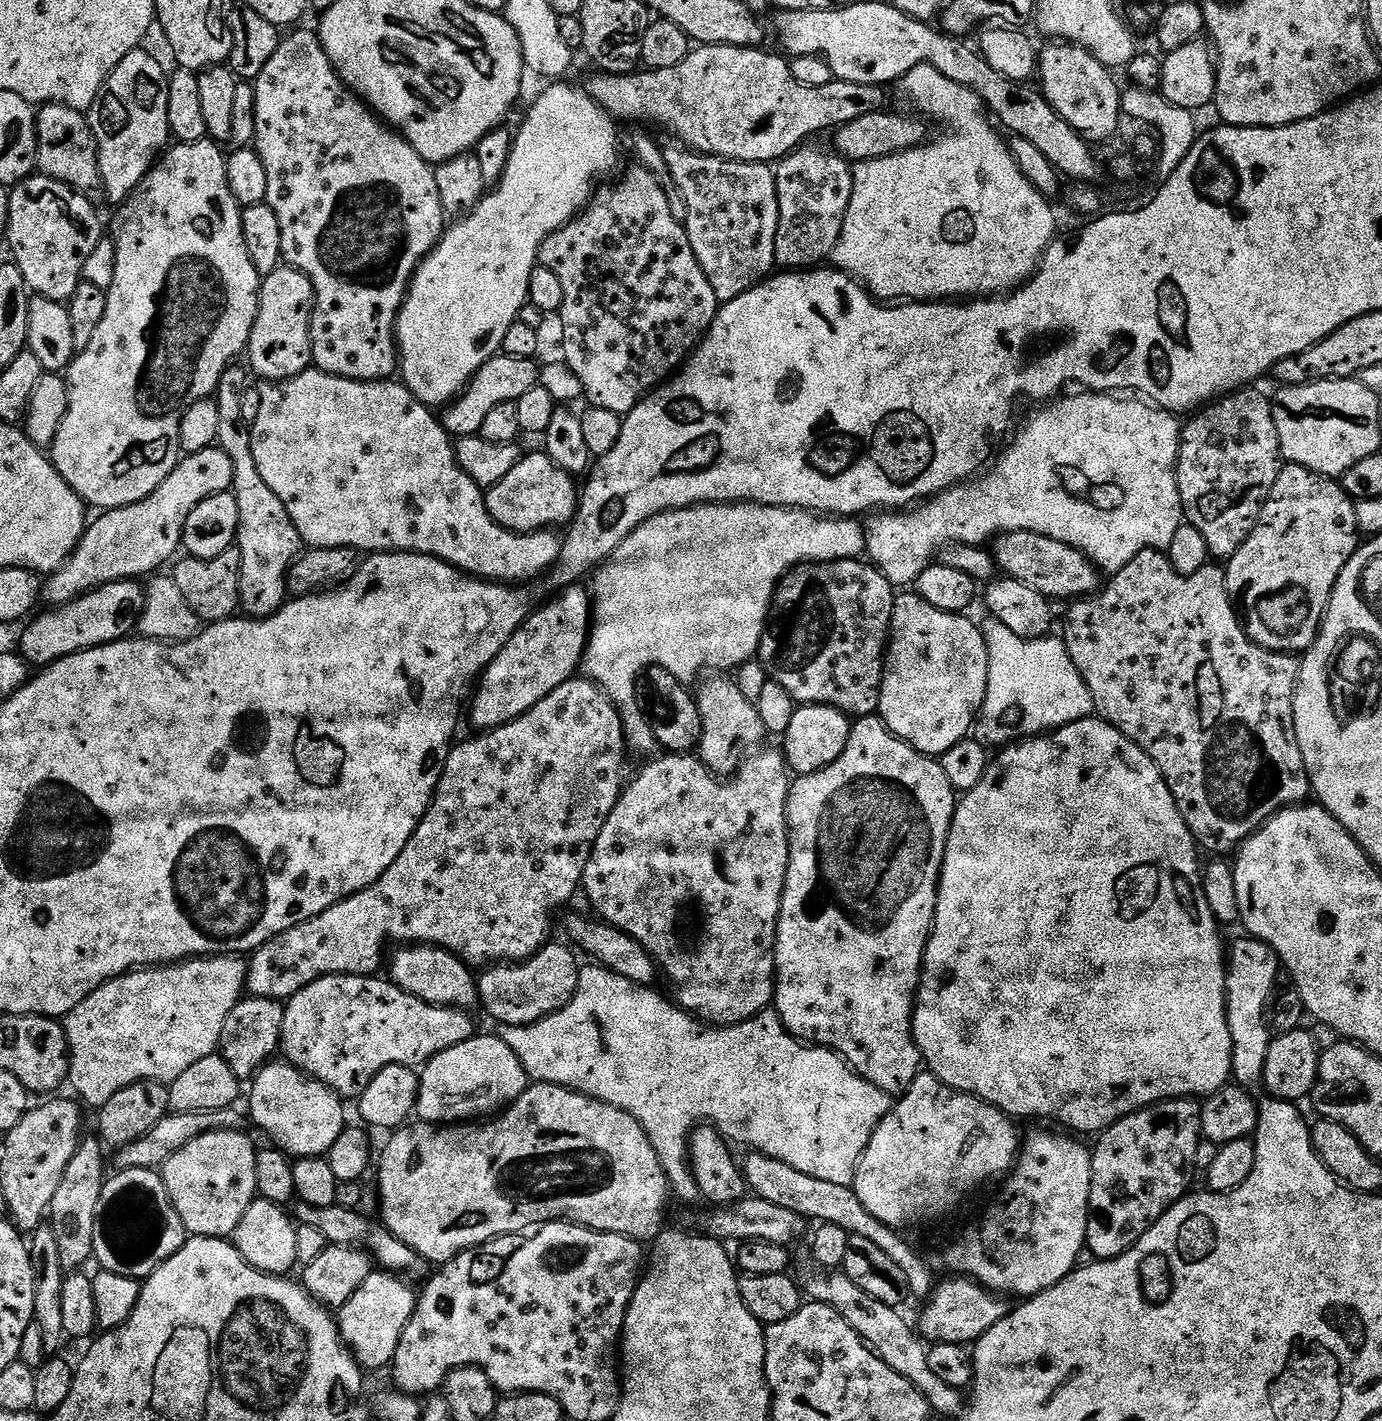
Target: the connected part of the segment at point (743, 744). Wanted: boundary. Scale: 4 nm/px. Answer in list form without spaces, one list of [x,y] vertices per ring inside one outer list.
[[[712,674],[709,676],[712,676],[712,677],[710,677],[709,680],[706,681],[705,684],[701,686],[700,692],[697,691],[695,693],[696,705],[698,706],[698,710],[702,714],[702,738],[700,739],[700,746],[698,749],[698,759],[700,759],[702,763],[704,763],[705,766],[708,767],[708,771],[714,773],[715,776],[718,776],[721,778],[727,778],[738,771],[741,764],[744,763],[749,753],[751,753],[753,749],[755,749],[757,745],[759,745],[756,743],[758,743],[759,740],[762,738],[765,739],[766,733],[765,733],[764,727],[762,726],[762,718],[758,718],[758,710],[756,709],[755,703],[752,703],[746,700],[745,695],[742,694],[742,692],[739,689],[739,686],[737,686],[735,679],[729,678],[729,680],[727,680],[727,678],[724,677],[727,675],[724,675],[724,674]]]

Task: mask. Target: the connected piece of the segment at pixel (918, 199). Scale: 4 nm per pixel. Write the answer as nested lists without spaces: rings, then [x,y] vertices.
[[[932,64],[914,66],[899,81],[898,88],[904,91],[904,96],[912,104],[917,104],[919,115],[924,118],[933,116],[936,120],[948,124],[948,133],[929,139],[918,148],[911,148],[886,158],[859,161],[852,169],[854,190],[850,194],[850,206],[844,215],[842,234],[836,243],[836,249],[830,257],[831,263],[839,271],[847,272],[853,280],[864,285],[873,297],[880,302],[948,302],[953,298],[992,298],[997,294],[1007,294],[1020,287],[1025,280],[1040,266],[1040,259],[1046,249],[1057,239],[1056,212],[1051,208],[1049,197],[1043,196],[1034,185],[1025,178],[1022,170],[1018,170],[1018,162],[1014,162],[1012,150],[1007,139],[996,133],[997,125],[990,119],[986,105],[979,94],[972,88],[958,86],[958,82],[950,82],[946,74],[942,74]]]

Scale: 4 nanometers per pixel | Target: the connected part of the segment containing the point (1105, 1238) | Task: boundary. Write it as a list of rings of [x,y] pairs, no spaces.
[[[1181,1098],[1179,1100],[1164,1100],[1161,1104],[1151,1104],[1148,1108],[1138,1110],[1134,1114],[1130,1114],[1126,1118],[1122,1118],[1114,1126],[1105,1128],[1099,1133],[1096,1148],[1091,1149],[1092,1154],[1092,1181],[1090,1182],[1090,1202],[1088,1203],[1088,1229],[1086,1230],[1086,1238],[1084,1243],[1087,1251],[1091,1252],[1097,1261],[1113,1260],[1115,1256],[1120,1256],[1128,1248],[1134,1247],[1142,1238],[1142,1234],[1146,1234],[1146,1230],[1150,1230],[1153,1222],[1159,1218],[1168,1208],[1185,1196],[1189,1191],[1188,1183],[1192,1180],[1192,1172],[1196,1168],[1196,1155],[1198,1154],[1198,1146],[1202,1139],[1200,1130],[1200,1106],[1201,1101],[1196,1098]]]

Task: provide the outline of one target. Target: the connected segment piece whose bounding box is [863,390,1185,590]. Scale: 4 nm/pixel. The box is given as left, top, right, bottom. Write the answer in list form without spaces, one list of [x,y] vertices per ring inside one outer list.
[[[1091,390],[1077,393],[1077,396],[1061,395],[1045,403],[1041,412],[1034,413],[1025,422],[1024,429],[1015,433],[1016,444],[1005,450],[1000,461],[995,461],[996,469],[989,476],[981,475],[971,482],[948,488],[911,510],[884,510],[869,515],[863,521],[867,559],[897,589],[904,590],[915,585],[922,570],[933,563],[944,545],[984,546],[1005,532],[1033,532],[1066,542],[1089,556],[1104,574],[1122,570],[1130,558],[1147,548],[1168,549],[1178,526],[1185,523],[1176,481],[1181,421],[1176,421],[1179,419],[1173,413],[1140,398],[1120,400],[1124,398]]]

